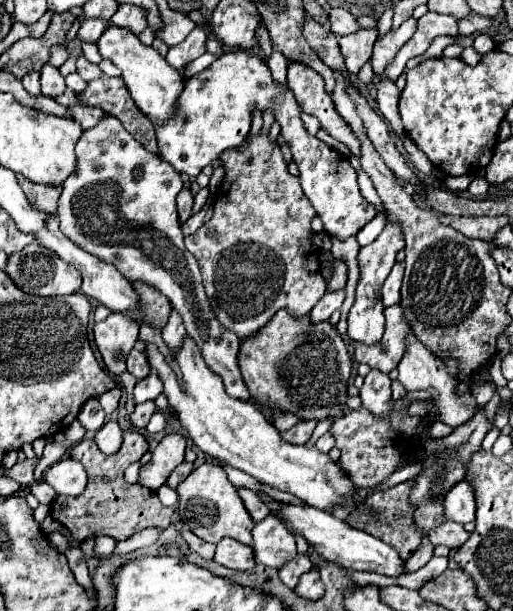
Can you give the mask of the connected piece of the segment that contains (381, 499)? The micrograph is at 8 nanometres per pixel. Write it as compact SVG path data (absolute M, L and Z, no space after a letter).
M410 479L406 483L400 483L396 487L390 487L386 491L378 491L378 493L372 493L366 497L366 509L380 509L378 517L376 515L370 515L368 511L354 511L348 515L348 523L354 527L354 529L360 529L360 531L366 531L374 537L380 537L384 543L392 545L394 549L398 549L400 557L406 561L418 547L420 547L420 541L422 541L422 533L420 529L416 527L416 521L414 521L414 505L410 505L410 489L414 487L414 481L416 479Z

